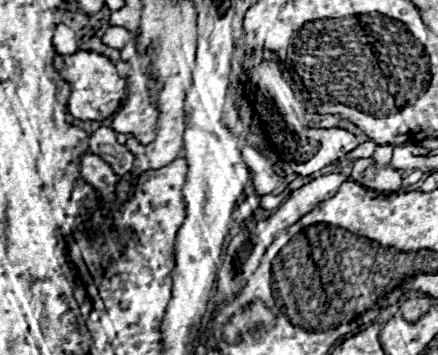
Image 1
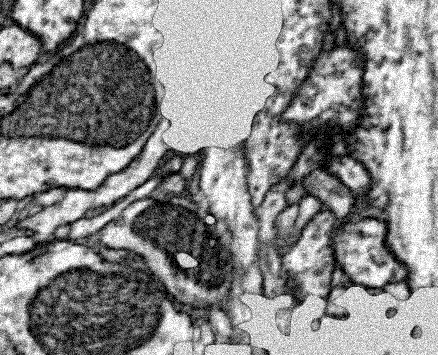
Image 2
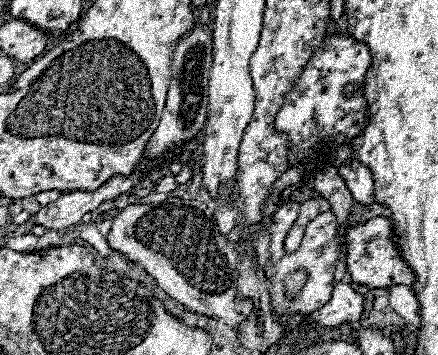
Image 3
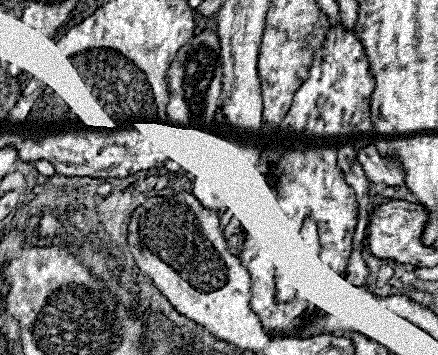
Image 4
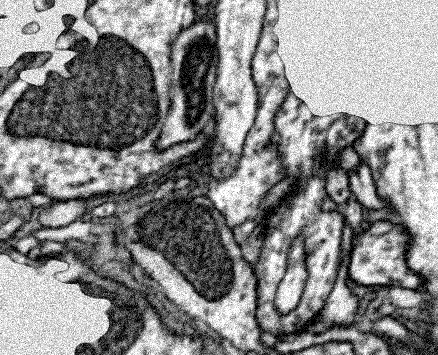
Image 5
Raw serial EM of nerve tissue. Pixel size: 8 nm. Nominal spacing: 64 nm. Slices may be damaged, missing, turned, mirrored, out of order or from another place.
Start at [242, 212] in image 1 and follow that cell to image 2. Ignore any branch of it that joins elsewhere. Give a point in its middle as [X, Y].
[190, 163]

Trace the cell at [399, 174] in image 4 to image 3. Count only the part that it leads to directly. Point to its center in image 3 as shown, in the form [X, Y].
[359, 179]

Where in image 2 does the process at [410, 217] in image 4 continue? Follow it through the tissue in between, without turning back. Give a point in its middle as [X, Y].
[359, 248]

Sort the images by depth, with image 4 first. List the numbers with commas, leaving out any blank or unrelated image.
4, 5, 3, 2, 1

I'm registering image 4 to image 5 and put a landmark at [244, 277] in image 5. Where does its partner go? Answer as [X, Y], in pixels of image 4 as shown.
[237, 271]

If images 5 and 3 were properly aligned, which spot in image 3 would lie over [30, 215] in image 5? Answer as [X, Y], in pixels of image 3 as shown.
[35, 211]

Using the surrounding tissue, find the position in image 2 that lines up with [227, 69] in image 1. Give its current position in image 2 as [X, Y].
[229, 283]

